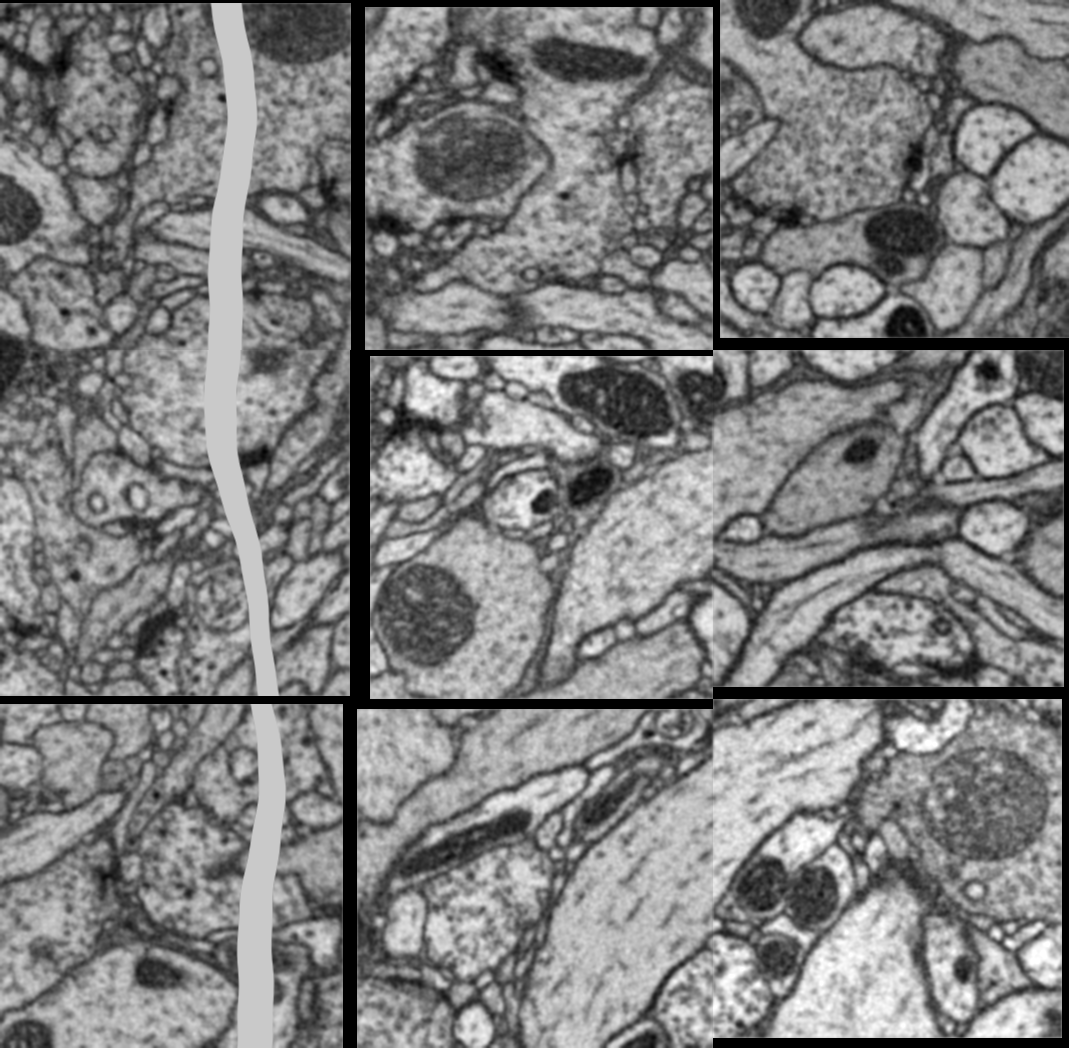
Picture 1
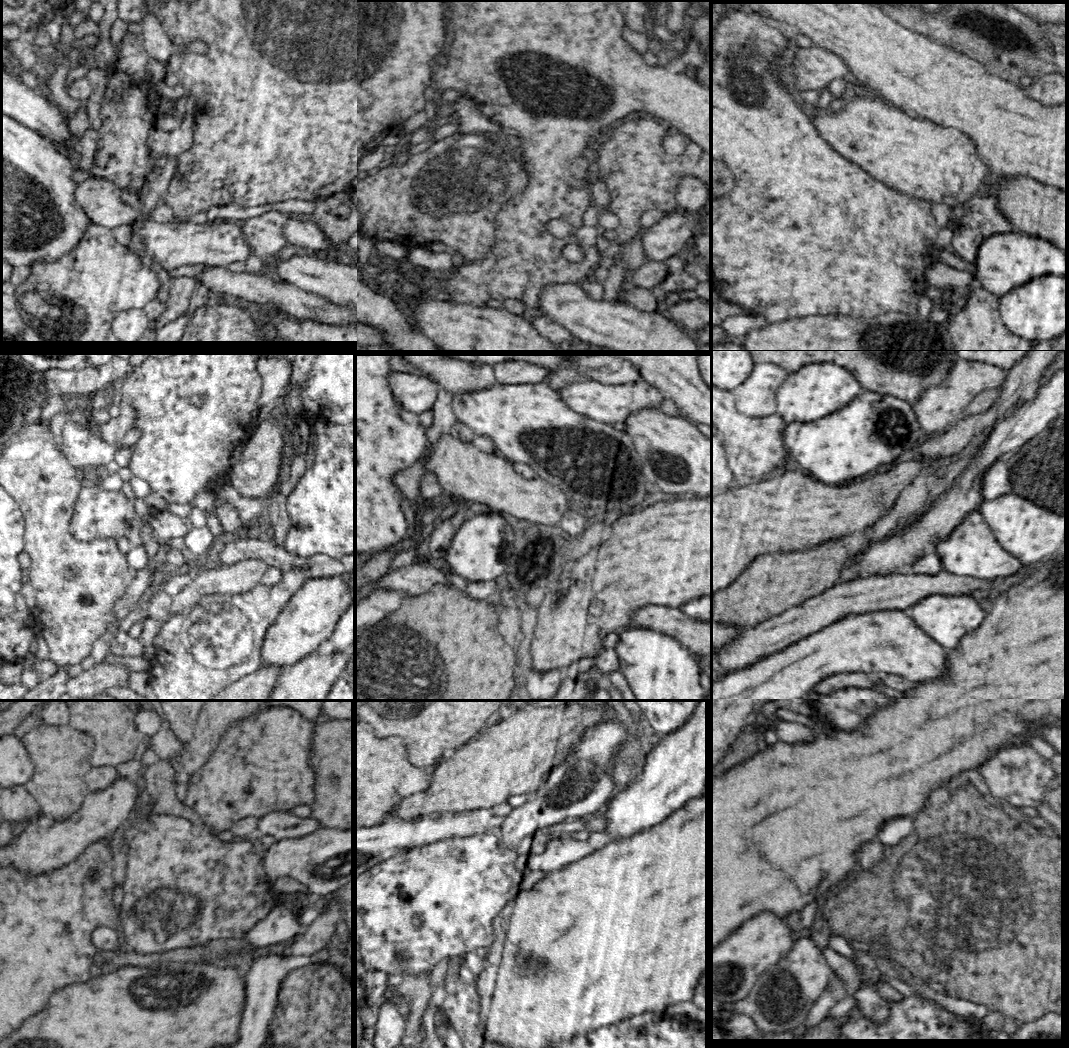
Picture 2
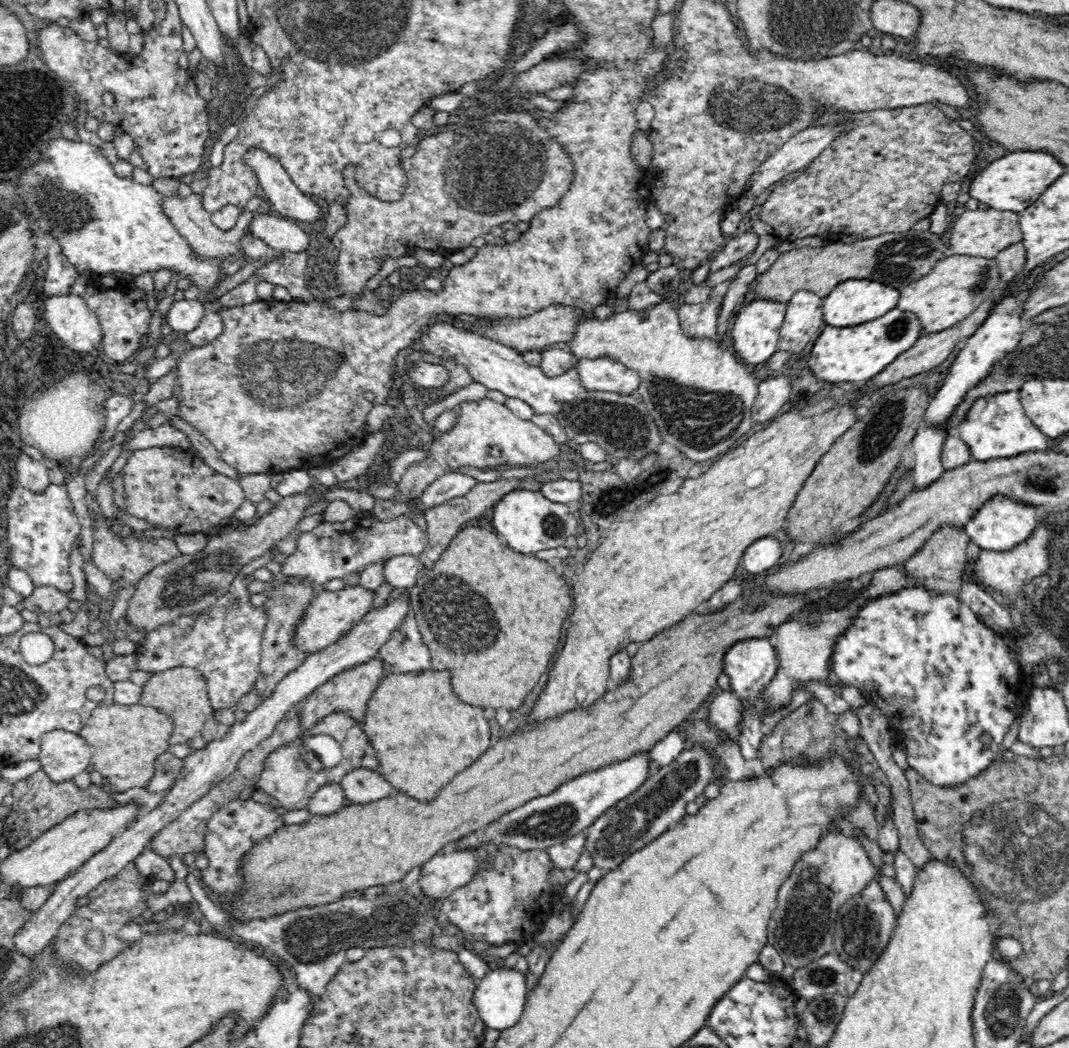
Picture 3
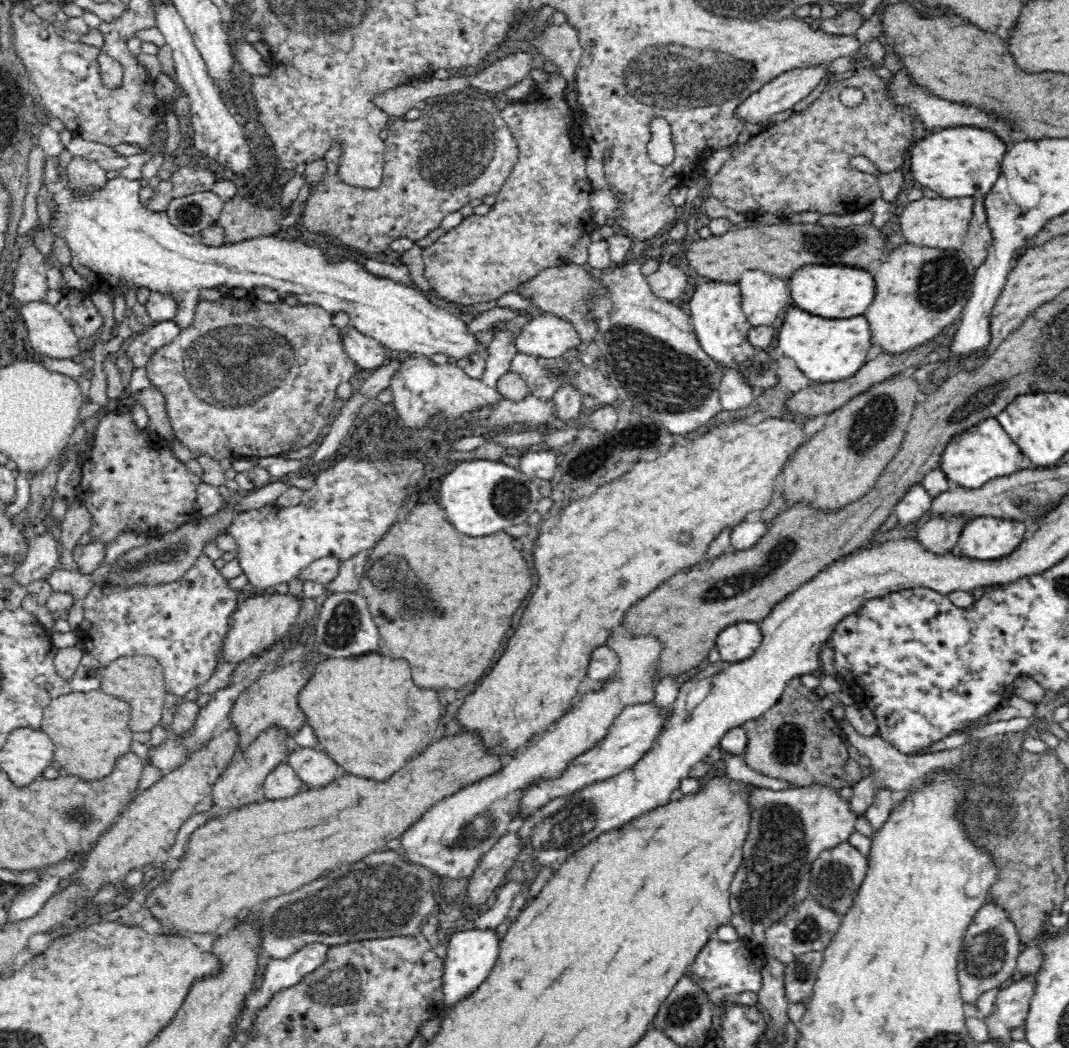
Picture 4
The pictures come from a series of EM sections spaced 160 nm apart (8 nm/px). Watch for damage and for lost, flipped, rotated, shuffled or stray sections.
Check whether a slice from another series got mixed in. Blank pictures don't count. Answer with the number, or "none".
none

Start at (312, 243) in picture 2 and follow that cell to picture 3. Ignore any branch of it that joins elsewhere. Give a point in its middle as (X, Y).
(278, 186)

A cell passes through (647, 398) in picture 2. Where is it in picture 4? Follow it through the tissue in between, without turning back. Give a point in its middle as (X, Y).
(547, 337)

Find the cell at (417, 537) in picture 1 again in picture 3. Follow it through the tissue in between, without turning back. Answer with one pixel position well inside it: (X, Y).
(400, 573)

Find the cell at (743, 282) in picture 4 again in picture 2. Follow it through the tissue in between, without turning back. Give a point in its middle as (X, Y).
(756, 398)

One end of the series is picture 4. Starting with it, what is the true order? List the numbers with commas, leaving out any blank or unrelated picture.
4, 3, 1, 2

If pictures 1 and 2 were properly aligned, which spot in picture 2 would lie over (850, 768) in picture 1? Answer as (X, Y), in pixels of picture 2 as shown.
(816, 847)

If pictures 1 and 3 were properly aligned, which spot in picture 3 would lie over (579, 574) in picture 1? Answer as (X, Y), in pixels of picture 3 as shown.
(594, 595)

